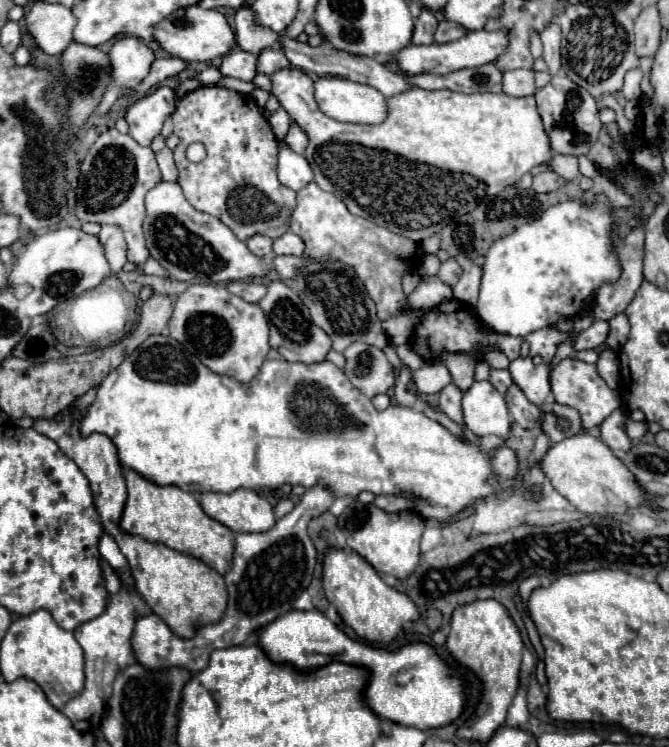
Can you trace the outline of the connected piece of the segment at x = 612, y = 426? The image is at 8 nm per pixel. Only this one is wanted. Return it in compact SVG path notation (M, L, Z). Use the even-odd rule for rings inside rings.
M616 410L612 412L600 426L602 430L602 440L614 450L614 452L628 452L632 448L632 440L626 434L624 428L624 412Z

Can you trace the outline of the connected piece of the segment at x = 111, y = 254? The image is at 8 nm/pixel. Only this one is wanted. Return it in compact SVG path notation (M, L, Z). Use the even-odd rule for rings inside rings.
M104 226L98 234L100 244L104 244L104 254L108 256L108 264L112 268L112 272L122 270L122 266L126 264L126 242L122 232L116 226Z

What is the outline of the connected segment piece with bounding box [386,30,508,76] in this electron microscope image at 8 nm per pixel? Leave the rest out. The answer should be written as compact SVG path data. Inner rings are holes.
M478 30L478 32L468 32L466 36L462 36L460 40L448 42L448 44L430 44L430 46L416 46L416 44L408 44L406 48L402 48L396 56L388 58L386 64L396 64L400 72L404 74L450 74L462 68L476 68L488 62L496 62L496 58L504 52L506 48L506 32L498 30L498 32L486 32L486 30Z

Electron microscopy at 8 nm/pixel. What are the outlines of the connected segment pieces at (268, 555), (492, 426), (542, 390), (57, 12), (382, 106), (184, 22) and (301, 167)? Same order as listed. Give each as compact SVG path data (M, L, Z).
M314 486L306 490L302 500L294 506L290 514L280 518L274 528L262 534L244 534L238 532L234 540L234 556L232 566L224 574L228 586L228 608L220 622L208 624L196 632L194 638L184 640L176 636L162 618L156 614L138 618L132 646L136 658L142 666L150 670L162 670L170 666L184 666L192 674L204 670L208 666L208 656L218 648L240 646L246 638L274 618L292 610L298 594L302 594L312 578L314 564L316 564L316 548L308 538L306 526L310 518L324 514L334 502L334 494L322 486Z
M474 382L472 388L462 398L462 408L464 408L464 422L466 422L468 430L474 432L476 436L494 434L498 438L508 438L508 434L510 434L510 418L508 418L506 400L496 388L492 388L490 382Z
M516 358L510 362L510 374L514 384L526 394L526 398L542 406L550 398L550 382L548 382L550 364L534 364L532 358Z
M34 2L24 20L28 34L34 38L36 46L46 54L62 54L72 42L76 18L66 6Z
M322 76L314 82L316 86L316 102L320 106L320 110L338 120L338 122L354 122L354 124L380 124L386 120L388 116L388 100L382 92L378 92L372 86L364 86L364 84L356 84L352 80L346 78L338 78L338 76Z
M198 4L182 8L172 16L160 20L160 24L154 28L154 40L164 52L186 62L208 62L212 58L228 54L236 46L234 32L230 30L226 18L218 10L206 10Z
M284 140L278 142L278 180L292 190L300 190L314 180L308 160L302 154L292 152Z

